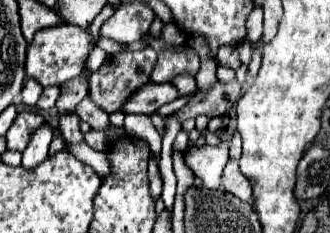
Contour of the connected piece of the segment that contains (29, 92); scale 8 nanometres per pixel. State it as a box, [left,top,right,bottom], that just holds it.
[22,79,42,107]

